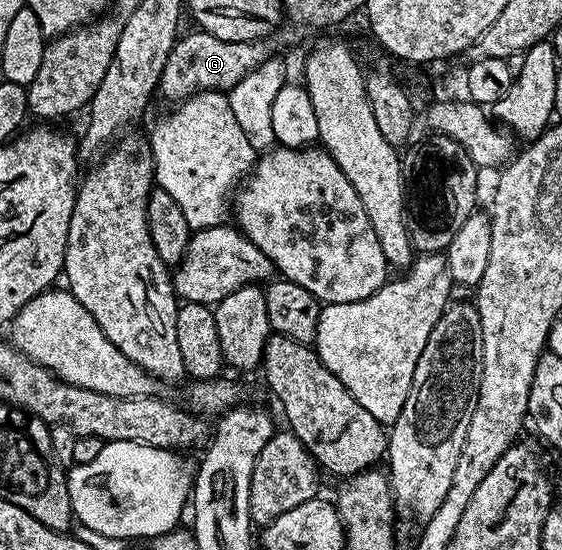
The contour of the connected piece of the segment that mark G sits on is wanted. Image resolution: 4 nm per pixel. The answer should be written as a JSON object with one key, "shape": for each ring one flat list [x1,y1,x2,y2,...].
{"shape":[[202,30,178,40,171,50,171,55,164,65,163,76,160,77,158,91,174,102,182,102,191,94,202,90,216,90,227,92,245,75,257,70,276,51,275,38,268,37,255,41,227,41,219,40]]}

